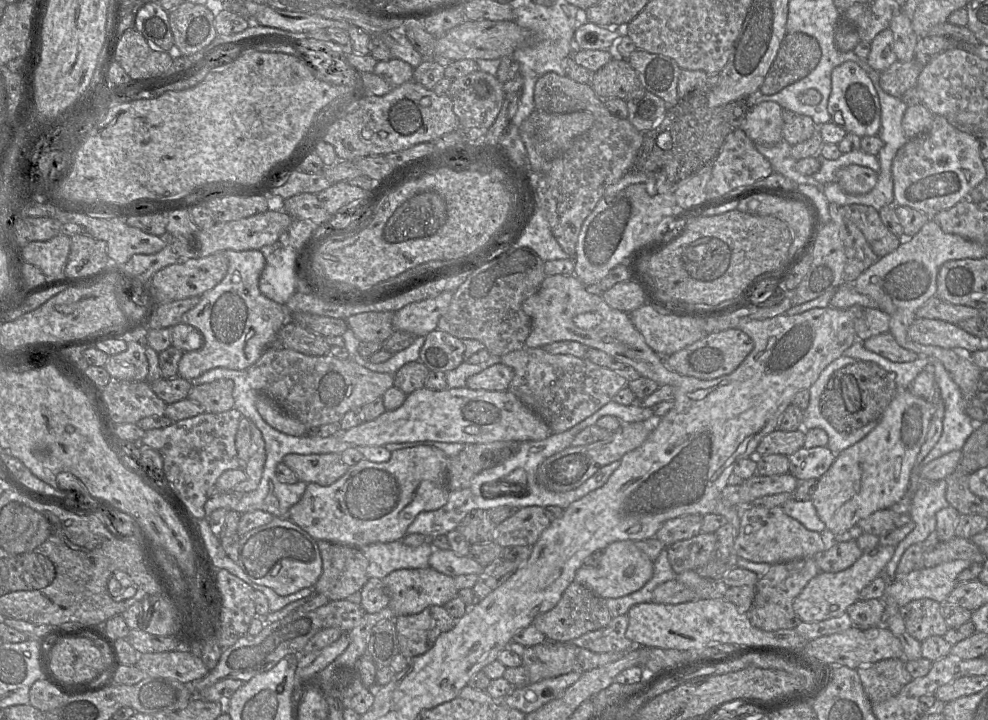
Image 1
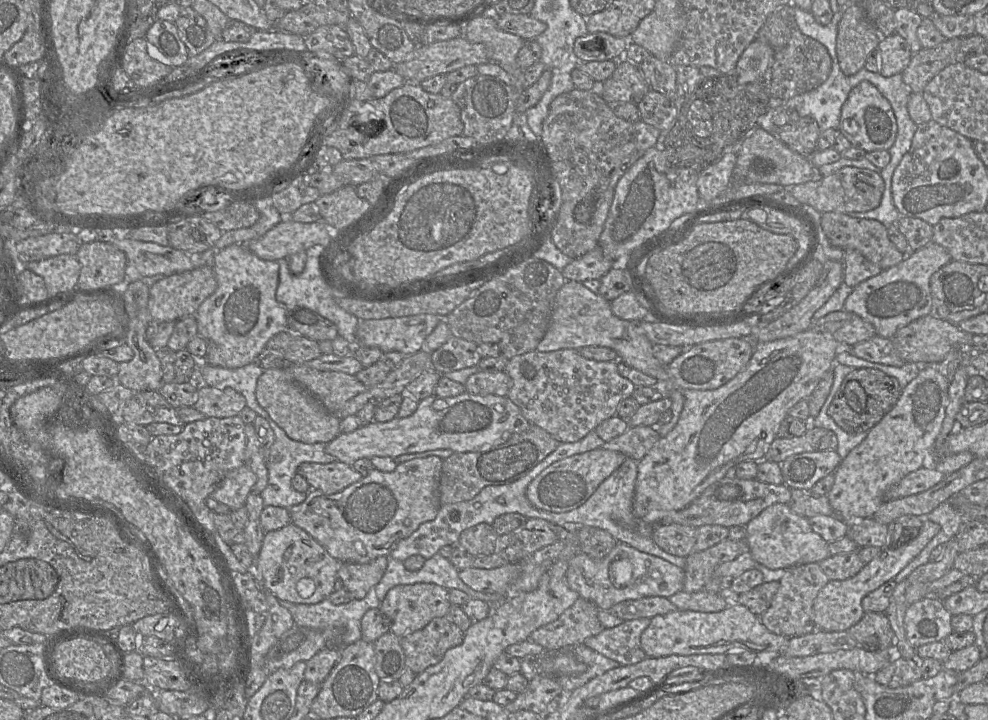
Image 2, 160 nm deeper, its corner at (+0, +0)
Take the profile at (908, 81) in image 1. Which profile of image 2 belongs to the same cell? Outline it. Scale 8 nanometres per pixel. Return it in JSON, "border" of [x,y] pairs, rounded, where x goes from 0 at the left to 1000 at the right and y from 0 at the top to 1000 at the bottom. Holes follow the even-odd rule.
{"border":[[[964,53],[945,67],[933,67],[924,75],[913,100],[914,113],[923,129],[932,129],[936,119],[955,94],[969,88],[969,74],[975,53]]]}

